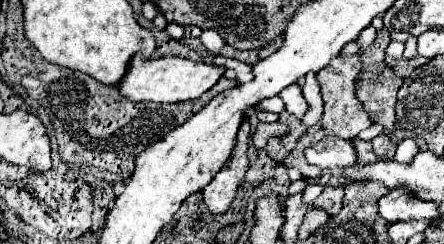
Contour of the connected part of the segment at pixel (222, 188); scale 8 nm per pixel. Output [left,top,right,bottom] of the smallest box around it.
[201,118,249,214]

